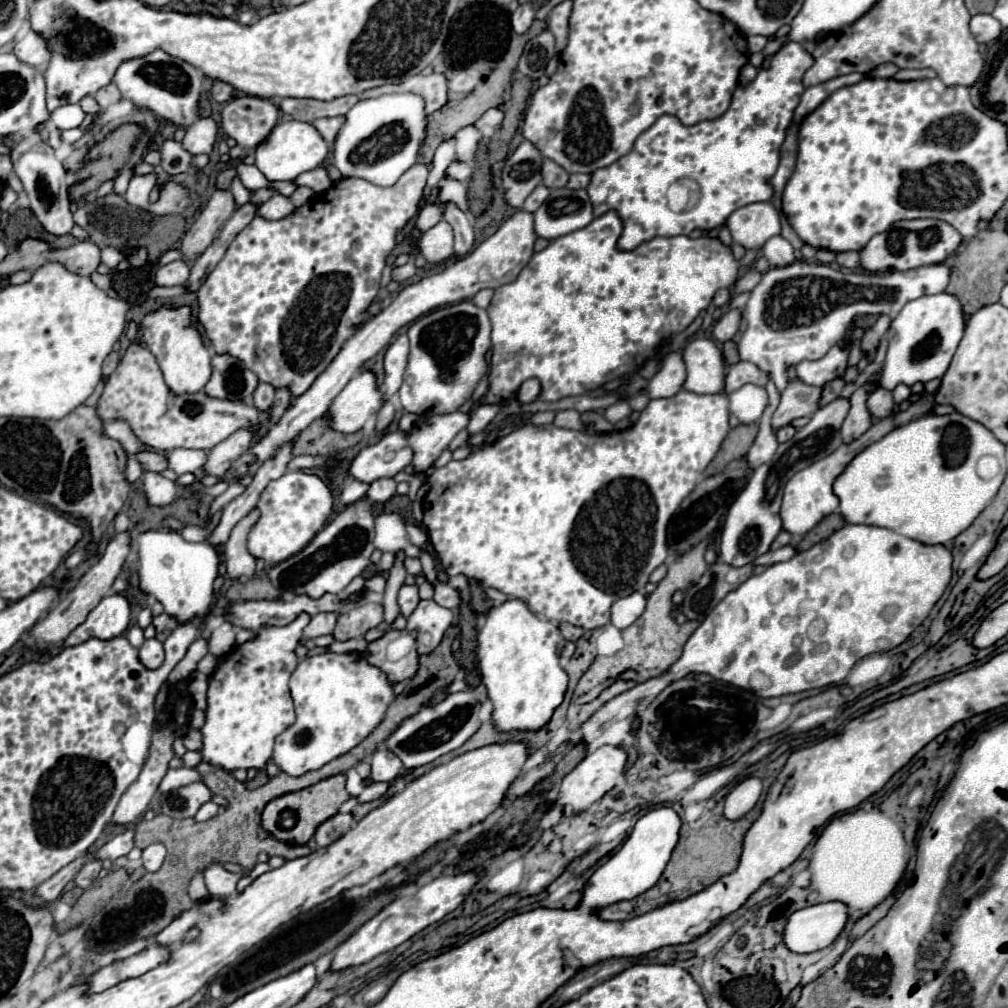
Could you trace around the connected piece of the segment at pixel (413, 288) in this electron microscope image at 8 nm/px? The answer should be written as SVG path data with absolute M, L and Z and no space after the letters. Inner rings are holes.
M515 212L507 222L503 222L503 226L489 236L487 240L483 240L475 250L471 250L467 256L459 258L457 262L453 262L451 266L447 266L443 272L421 278L415 284L405 286L391 302L391 306L383 308L377 316L369 318L341 348L341 352L333 358L333 362L325 368L325 372L321 372L317 376L317 380L311 384L311 388L307 392L303 392L299 398L295 398L291 402L291 406L285 410L285 414L281 416L281 420L271 426L247 452L243 452L233 464L231 468L223 474L223 482L239 482L243 476L253 476L257 472L257 468L261 468L261 464L265 464L265 460L269 460L269 456L277 454L277 448L283 448L285 444L293 444L299 434L319 416L323 416L329 410L329 404L335 400L335 396L341 392L341 388L345 388L345 384L349 380L353 380L353 376L357 376L357 372L361 372L361 366L373 358L381 348L385 348L389 344L389 340L393 338L393 334L405 326L415 322L417 318L429 314L433 308L443 308L443 306L451 306L455 302L463 302L463 300L471 300L479 290L483 288L499 288L503 284L507 284L511 280L511 272L517 276L517 272L529 262L529 258L533 256L533 244L535 244L537 236L533 232L533 214L529 212ZM481 270L487 272L487 280L481 276Z

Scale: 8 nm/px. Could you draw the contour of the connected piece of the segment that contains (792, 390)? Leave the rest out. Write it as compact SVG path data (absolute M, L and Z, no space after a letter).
M797 380L789 382L789 386L781 394L781 404L773 414L771 426L779 430L797 418L815 414L819 408L819 396L821 396L821 388L807 386Z

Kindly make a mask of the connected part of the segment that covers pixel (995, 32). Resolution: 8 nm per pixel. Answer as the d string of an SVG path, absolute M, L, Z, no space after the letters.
M977 14L971 18L971 34L979 44L987 44L999 38L1001 24L989 14Z

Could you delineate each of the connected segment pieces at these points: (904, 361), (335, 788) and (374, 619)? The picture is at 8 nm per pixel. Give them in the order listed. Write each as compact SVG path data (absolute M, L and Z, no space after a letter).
M947 292L923 296L919 300L911 300L903 306L903 310L893 318L885 340L887 340L887 358L885 366L879 374L879 386L885 390L893 390L899 384L913 386L917 382L929 382L941 378L951 358L963 338L965 330L965 312L961 302Z
M335 774L309 788L303 788L303 790L279 796L277 800L271 800L263 810L263 822L261 822L263 828L269 830L269 834L281 842L305 844L313 836L315 828L323 824L327 818L335 816L339 812L339 806L349 800L349 794L345 790L345 780L347 780L345 774Z
M363 602L339 614L333 636L335 640L341 642L351 638L361 638L367 630L377 628L381 622L383 622L383 606Z

